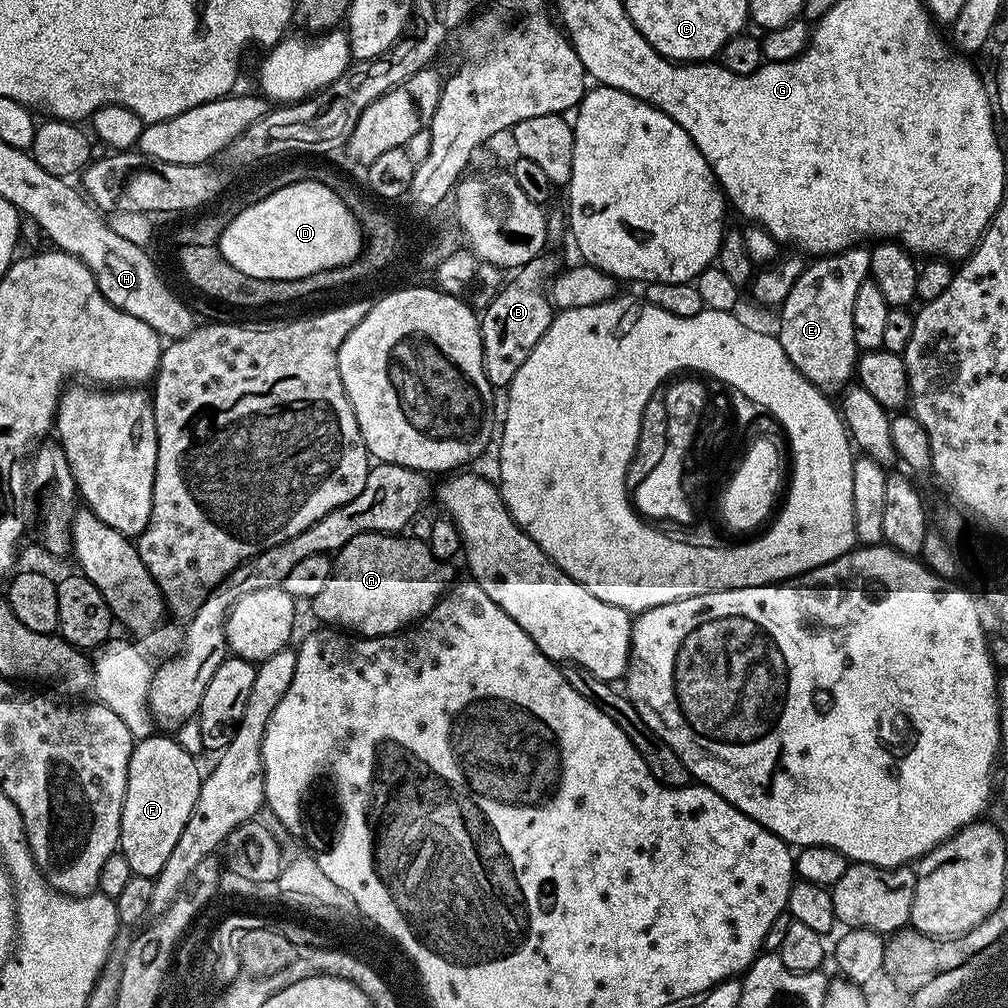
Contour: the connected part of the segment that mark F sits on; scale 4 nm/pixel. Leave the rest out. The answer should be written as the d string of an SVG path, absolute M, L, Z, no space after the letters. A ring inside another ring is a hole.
M153 734L135 741L128 763L126 798L122 806L119 851L130 862L134 876L155 878L166 866L166 858L174 851L190 810L198 802L202 768L196 765L197 757L180 745L179 739L168 734Z

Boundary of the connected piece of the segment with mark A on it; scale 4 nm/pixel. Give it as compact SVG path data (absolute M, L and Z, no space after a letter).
M363 532L346 546L334 553L332 573L326 586L310 601L310 608L320 619L319 623L337 630L347 630L361 638L365 636L390 636L403 632L405 628L421 621L427 616L444 593L452 587L453 565L446 560L439 560L430 550L426 541L418 541L409 534L390 532Z

